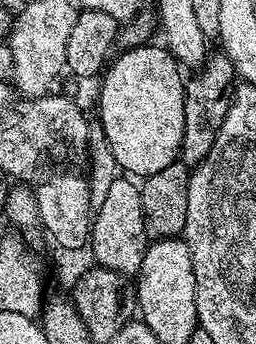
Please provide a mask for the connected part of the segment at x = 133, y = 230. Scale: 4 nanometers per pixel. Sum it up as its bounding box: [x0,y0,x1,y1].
[89,178,148,277]

